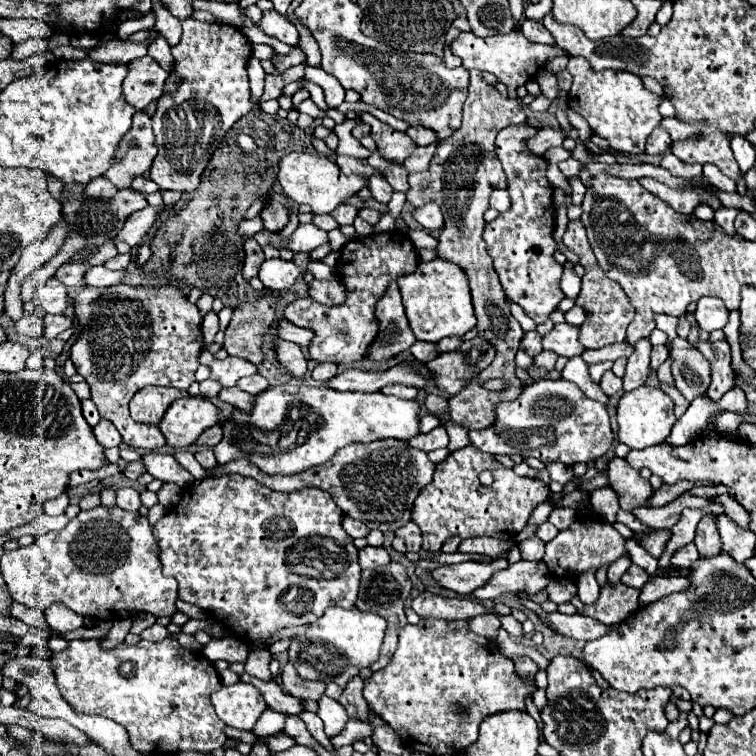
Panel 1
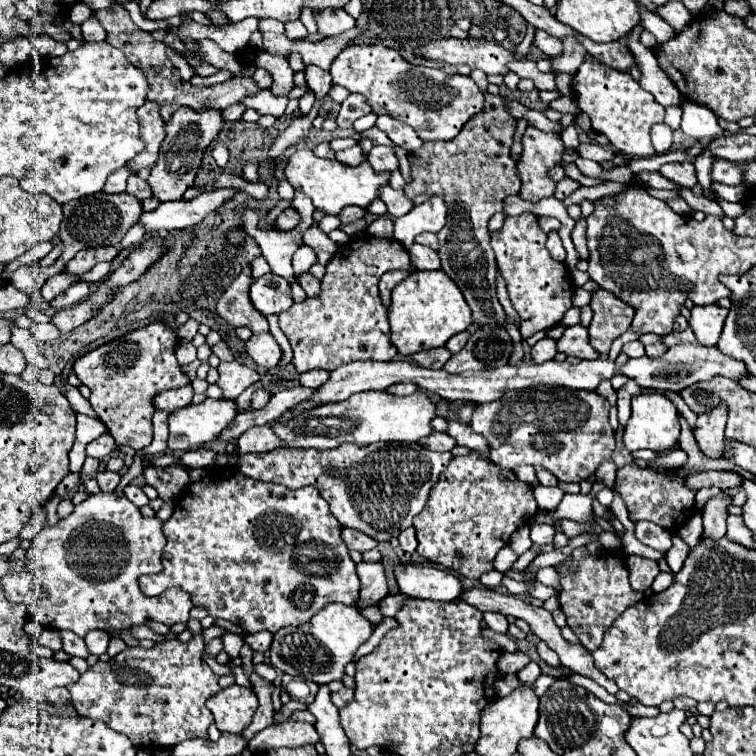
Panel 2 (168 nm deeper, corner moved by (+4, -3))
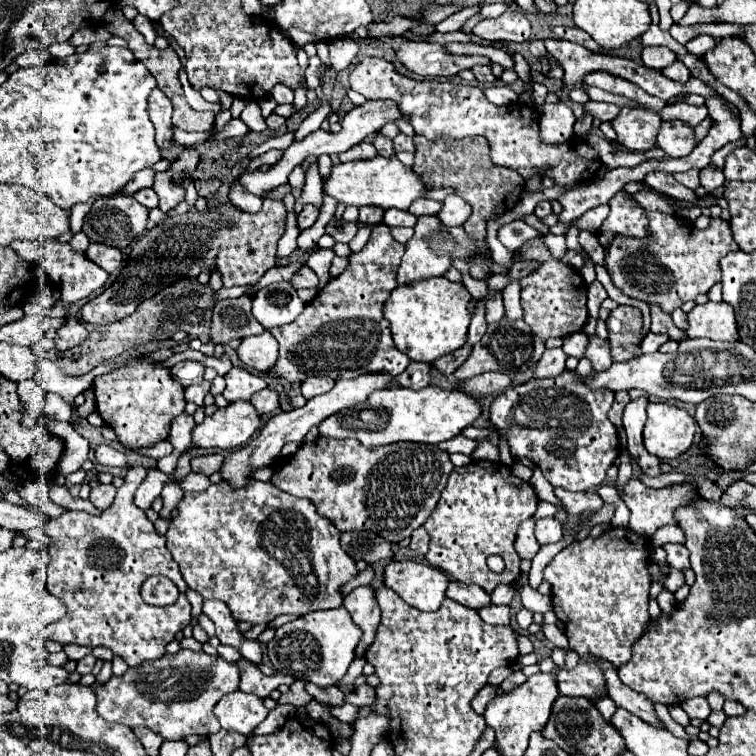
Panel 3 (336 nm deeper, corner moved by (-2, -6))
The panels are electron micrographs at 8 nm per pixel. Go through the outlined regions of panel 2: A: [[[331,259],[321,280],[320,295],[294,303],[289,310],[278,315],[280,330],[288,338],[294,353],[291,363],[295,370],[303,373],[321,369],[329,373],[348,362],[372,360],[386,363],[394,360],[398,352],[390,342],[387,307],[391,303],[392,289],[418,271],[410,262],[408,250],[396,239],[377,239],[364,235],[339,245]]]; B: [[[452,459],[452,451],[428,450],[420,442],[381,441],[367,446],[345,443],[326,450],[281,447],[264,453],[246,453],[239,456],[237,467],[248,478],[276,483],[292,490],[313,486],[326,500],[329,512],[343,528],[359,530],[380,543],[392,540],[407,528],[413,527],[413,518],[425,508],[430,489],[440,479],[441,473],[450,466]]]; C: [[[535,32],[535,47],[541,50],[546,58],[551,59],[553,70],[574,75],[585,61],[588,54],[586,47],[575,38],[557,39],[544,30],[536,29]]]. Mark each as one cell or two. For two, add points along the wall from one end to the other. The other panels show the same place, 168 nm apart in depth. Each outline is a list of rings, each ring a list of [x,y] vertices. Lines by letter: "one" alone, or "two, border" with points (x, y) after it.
A: two, border (411, 263), (405, 269), (386, 271), (379, 278), (379, 298), (386, 307)
B: one
C: two, border (562, 39), (562, 51), (556, 58), (551, 59)

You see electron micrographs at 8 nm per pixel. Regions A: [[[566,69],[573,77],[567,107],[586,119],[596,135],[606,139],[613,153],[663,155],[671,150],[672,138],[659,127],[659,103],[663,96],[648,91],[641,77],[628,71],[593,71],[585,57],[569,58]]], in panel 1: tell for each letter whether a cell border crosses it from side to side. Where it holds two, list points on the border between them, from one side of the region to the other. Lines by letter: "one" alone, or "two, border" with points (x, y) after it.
A: two, border (658, 127), (646, 138), (644, 144), (645, 152)

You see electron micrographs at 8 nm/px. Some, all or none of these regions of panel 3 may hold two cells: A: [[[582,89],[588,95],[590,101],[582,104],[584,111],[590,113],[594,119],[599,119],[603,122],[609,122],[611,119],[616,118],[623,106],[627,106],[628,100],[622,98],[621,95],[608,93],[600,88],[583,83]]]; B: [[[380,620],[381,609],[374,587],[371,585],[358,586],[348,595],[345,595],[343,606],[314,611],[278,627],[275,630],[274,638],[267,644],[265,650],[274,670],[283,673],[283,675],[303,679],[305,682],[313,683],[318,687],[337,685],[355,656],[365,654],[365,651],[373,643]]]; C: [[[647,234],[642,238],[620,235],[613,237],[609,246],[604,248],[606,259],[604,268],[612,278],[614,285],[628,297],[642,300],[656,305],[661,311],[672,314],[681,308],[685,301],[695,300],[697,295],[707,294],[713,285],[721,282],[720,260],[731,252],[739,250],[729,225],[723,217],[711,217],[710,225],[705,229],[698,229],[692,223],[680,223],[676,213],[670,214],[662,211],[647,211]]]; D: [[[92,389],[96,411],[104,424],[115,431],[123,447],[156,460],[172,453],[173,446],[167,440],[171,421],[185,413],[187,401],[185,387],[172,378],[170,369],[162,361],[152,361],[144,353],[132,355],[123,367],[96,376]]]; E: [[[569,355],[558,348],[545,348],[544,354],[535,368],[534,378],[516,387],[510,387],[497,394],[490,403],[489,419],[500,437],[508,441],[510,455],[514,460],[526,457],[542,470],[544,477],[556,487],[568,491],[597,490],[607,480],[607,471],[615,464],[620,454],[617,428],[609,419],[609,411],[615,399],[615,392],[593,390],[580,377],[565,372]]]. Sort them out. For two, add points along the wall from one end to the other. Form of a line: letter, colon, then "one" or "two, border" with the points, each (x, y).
A: two, border (590, 100), (607, 101), (616, 104), (620, 108)
B: two, border (343, 605), (348, 615), (362, 632), (361, 639), (354, 652), (355, 655)
C: one
D: two, border (166, 440), (161, 440), (152, 446), (136, 450)
E: two, border (564, 372), (553, 377), (534, 378)

